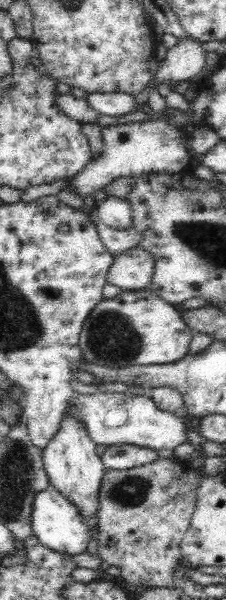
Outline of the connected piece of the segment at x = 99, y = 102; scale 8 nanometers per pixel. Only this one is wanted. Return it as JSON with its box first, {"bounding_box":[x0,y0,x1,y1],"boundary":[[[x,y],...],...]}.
{"bounding_box":[83,92,136,116],"boundary":[[[119,92],[87,93],[83,100],[88,102],[89,106],[101,116],[126,116],[136,110],[134,97],[129,94],[120,94]]]}

